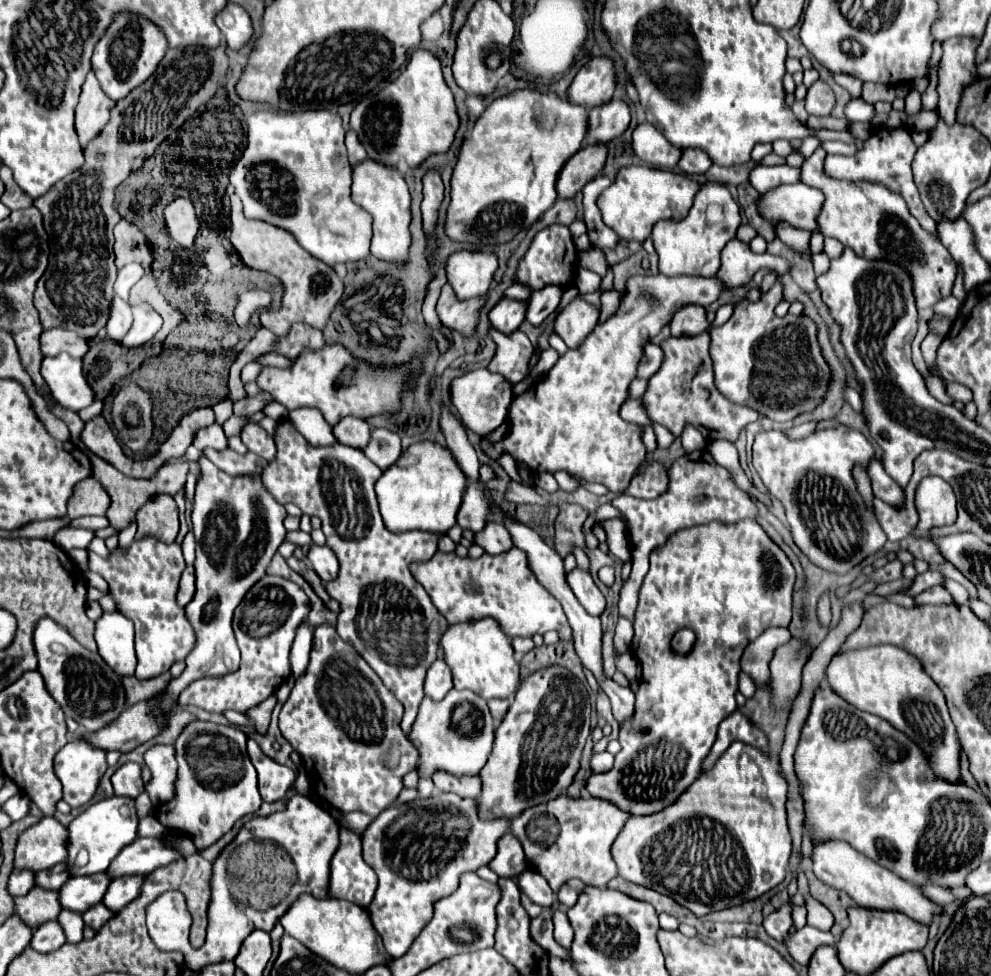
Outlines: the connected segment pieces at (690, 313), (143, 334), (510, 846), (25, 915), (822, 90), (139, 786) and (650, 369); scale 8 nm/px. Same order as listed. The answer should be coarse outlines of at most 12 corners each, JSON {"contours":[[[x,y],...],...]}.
{"contours":[[[700,306],[680,308],[672,336],[698,336],[710,328]],[[138,304],[134,326],[122,344],[146,344],[162,326],[162,316],[150,304]],[[512,832],[500,838],[490,868],[502,878],[528,868],[522,844]],[[32,888],[16,898],[16,910],[30,928],[56,920],[58,890]],[[826,82],[808,88],[806,112],[830,116],[836,96]],[[122,764],[112,774],[118,796],[136,798],[144,790],[142,766]],[[658,344],[644,346],[638,378],[650,378],[664,360]]]}

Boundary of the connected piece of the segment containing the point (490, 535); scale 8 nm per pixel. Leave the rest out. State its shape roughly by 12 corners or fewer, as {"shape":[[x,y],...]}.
{"shape":[[488,522],[474,538],[492,556],[514,546],[502,524]]}

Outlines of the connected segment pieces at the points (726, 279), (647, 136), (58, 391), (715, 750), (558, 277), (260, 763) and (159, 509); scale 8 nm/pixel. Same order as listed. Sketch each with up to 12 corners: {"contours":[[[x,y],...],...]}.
{"contours":[[[748,244],[724,246],[716,278],[726,290],[746,286],[760,268],[790,270],[782,256],[766,260]],[[650,122],[638,124],[632,148],[656,168],[676,168],[682,150]],[[44,358],[42,376],[58,404],[82,410],[94,392],[82,360]],[[740,710],[720,724],[700,772],[710,770],[732,742],[770,752],[766,734]],[[562,224],[540,230],[516,280],[540,290],[574,282],[578,250]],[[248,738],[264,802],[284,800],[294,772]],[[154,496],[136,514],[138,536],[172,544],[178,506]]]}

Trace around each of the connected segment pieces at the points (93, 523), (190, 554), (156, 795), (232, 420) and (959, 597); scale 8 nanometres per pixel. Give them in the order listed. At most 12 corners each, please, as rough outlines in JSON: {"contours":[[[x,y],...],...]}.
{"contours":[[[98,516],[72,520],[74,528],[98,530],[106,528],[108,520]],[[192,532],[182,542],[182,554],[188,566],[194,564],[196,548]],[[152,746],[144,756],[154,806],[174,798],[178,762],[174,746]],[[232,414],[222,426],[226,436],[240,434],[248,422]],[[946,580],[956,604],[968,604],[968,592],[958,582]]]}

